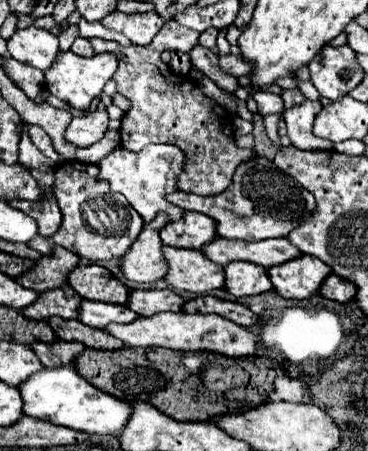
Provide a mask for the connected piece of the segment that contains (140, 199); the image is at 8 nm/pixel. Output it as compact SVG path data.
M150 145L144 147L140 153L126 151L124 147L116 147L106 159L98 163L100 167L100 179L110 181L110 187L118 193L122 193L130 205L142 215L142 219L148 223L152 221L160 211L166 215L172 215L170 221L178 221L184 215L182 207L176 207L174 203L166 199L166 195L178 191L178 177L182 175L186 167L186 155L176 145Z

